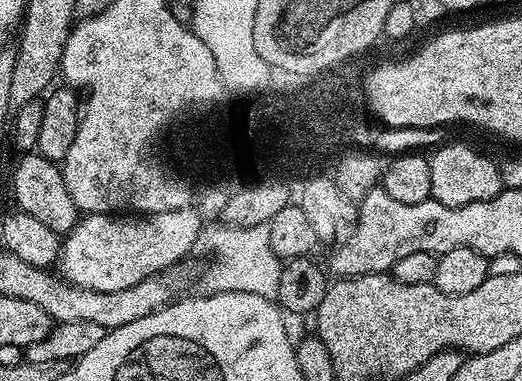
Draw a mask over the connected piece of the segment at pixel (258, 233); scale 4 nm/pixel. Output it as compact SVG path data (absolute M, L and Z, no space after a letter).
M205 223L201 239L212 238L216 252L214 262L202 276L203 293L224 294L226 292L252 292L268 299L275 299L279 292L280 272L283 263L272 251L268 224L252 226L231 226L229 224Z

